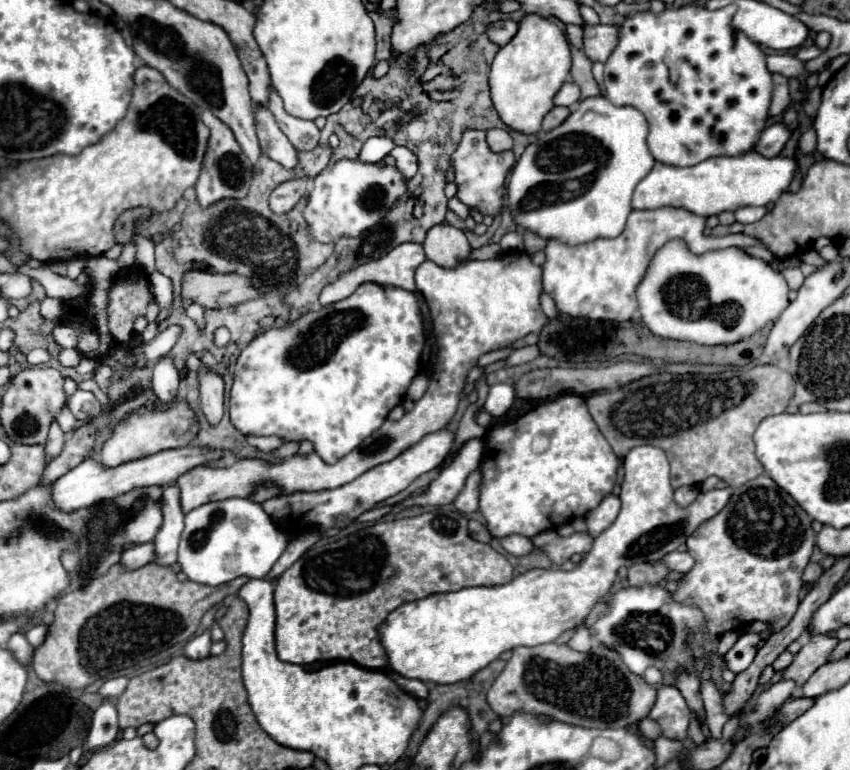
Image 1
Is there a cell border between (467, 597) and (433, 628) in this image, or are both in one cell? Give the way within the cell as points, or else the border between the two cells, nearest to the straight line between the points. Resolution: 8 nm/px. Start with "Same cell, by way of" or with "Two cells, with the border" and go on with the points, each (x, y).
Same cell, by way of (450, 622), (436, 625)

